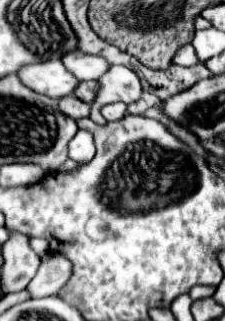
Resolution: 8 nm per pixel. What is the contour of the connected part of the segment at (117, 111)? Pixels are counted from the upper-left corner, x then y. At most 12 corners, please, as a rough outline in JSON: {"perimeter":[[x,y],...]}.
{"perimeter":[[126,104],[102,106],[102,114],[108,122],[120,120],[126,114]]}

